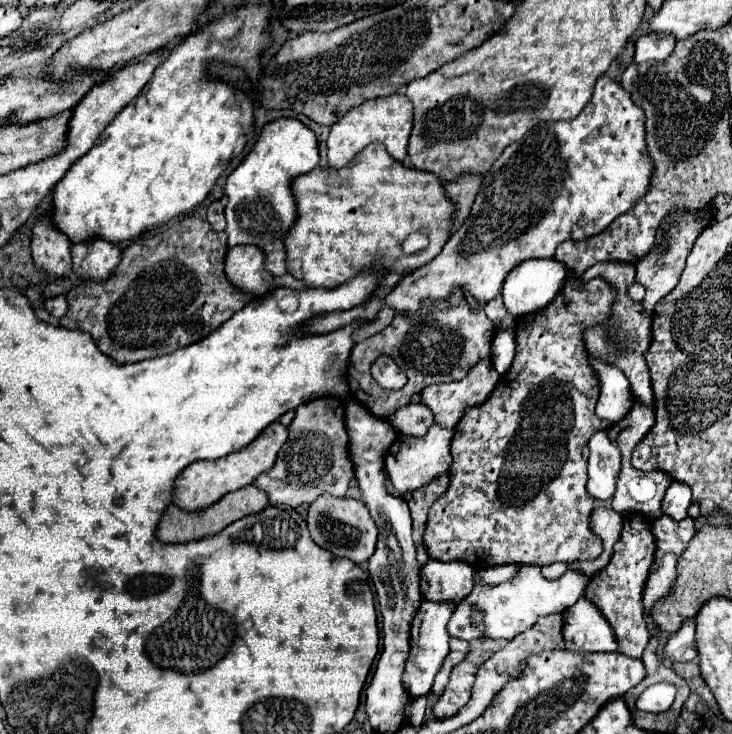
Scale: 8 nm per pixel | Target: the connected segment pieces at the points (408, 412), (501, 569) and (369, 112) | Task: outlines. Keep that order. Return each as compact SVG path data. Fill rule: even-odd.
M410 404L394 414L392 426L406 436L424 436L434 424L432 412L424 404Z
M498 566L498 568L488 568L488 570L480 572L484 582L490 582L490 584L506 582L506 580L514 578L516 574L518 574L518 566Z
M392 94L386 98L378 98L378 100L368 100L366 104L360 104L356 108L352 108L350 112L346 112L346 116L342 116L342 120L338 120L330 128L330 136L326 140L328 166L336 168L336 170L342 166L348 166L352 162L352 158L372 142L382 142L386 146L388 154L394 160L402 162L406 156L410 130L412 130L412 104L406 96Z

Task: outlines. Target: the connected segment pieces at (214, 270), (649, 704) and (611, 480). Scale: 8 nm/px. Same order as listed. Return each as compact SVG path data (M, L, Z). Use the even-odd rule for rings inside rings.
M184 218L178 224L166 228L164 232L136 240L122 250L122 262L116 272L100 284L82 282L74 286L68 298L68 312L60 320L60 326L68 330L88 332L94 344L114 358L116 362L140 362L146 358L170 354L174 350L186 348L216 328L220 328L228 318L232 318L238 310L242 310L250 302L250 294L234 288L224 276L224 256L226 256L226 234L214 232L206 220L200 218Z
M661 682L648 687L636 699L636 708L644 712L664 712L669 710L676 696L676 688L668 683Z
M606 430L596 432L590 442L590 462L588 462L588 484L590 496L608 500L616 490L616 478L620 472L620 452L608 438Z

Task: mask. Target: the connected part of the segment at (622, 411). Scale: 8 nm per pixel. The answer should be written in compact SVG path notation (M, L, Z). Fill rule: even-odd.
M590 358L590 362L600 380L600 398L596 406L596 416L608 420L610 424L616 424L618 420L622 420L622 416L626 416L626 412L630 412L634 404L630 396L628 378L624 376L622 370L602 364L600 360Z

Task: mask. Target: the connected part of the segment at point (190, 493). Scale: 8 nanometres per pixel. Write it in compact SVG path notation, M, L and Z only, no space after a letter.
M272 422L270 426L266 426L262 430L262 434L250 446L246 446L246 448L234 452L234 454L228 454L224 458L218 458L218 460L192 462L176 478L174 504L184 508L184 510L200 510L200 508L212 506L224 494L252 484L258 474L262 474L262 472L266 472L266 470L270 470L274 466L276 456L278 456L282 444L286 442L286 438L288 438L286 426L282 426L280 422Z

